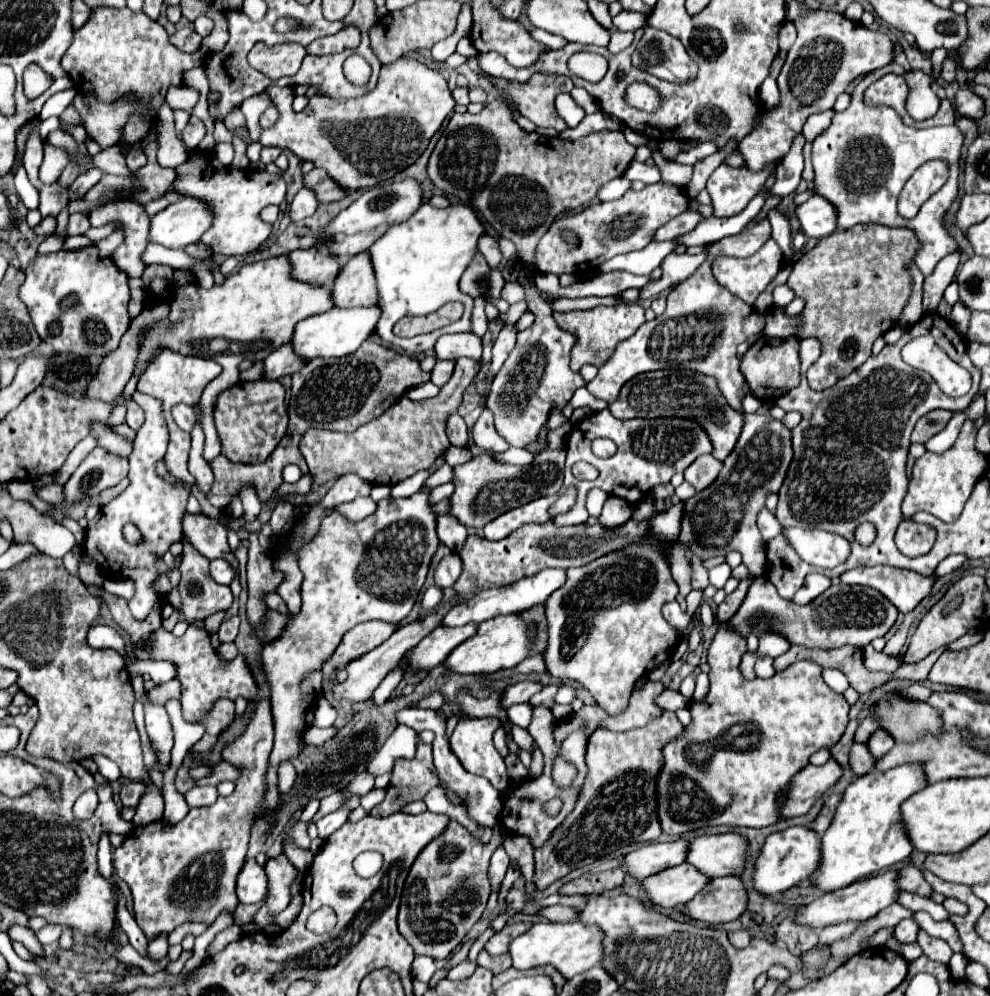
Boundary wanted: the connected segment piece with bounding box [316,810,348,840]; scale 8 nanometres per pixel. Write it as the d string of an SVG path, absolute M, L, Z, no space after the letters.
M340 810L340 812L334 812L334 814L326 814L324 818L320 818L320 820L316 822L320 838L326 840L326 838L328 838L334 830L338 830L346 820L348 820L348 812L346 812L346 810Z

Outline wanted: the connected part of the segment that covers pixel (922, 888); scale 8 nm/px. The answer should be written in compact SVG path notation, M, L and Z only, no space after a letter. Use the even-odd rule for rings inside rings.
M904 866L904 868L900 868L900 886L906 892L914 892L914 894L926 896L926 898L934 892L930 888L930 884L926 882L922 870L916 868L916 866Z

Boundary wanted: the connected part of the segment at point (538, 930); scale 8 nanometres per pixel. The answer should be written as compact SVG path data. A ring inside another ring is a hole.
M580 920L576 922L538 922L534 924L526 934L518 936L510 944L510 956L512 956L512 966L518 970L528 970L532 966L542 966L542 964L554 964L558 972L564 978L574 978L576 974L582 974L590 970L592 966L602 964L604 960L604 932L598 926L584 924Z

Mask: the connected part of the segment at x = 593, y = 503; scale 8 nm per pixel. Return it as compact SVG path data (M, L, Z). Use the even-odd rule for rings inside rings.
M592 488L588 492L588 498L586 498L586 508L590 512L590 516L600 516L602 514L602 508L610 494L606 494L604 490L600 488Z

